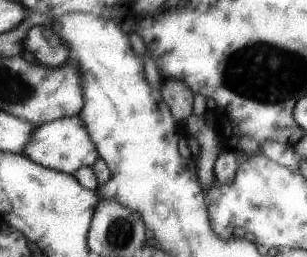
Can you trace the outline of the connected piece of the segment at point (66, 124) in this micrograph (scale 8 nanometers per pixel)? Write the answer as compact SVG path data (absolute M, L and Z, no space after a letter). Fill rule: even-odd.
M78 115L60 118L37 126L23 155L44 167L73 174L81 167L93 167L94 162L99 158L99 150L91 140L90 132L83 119Z

